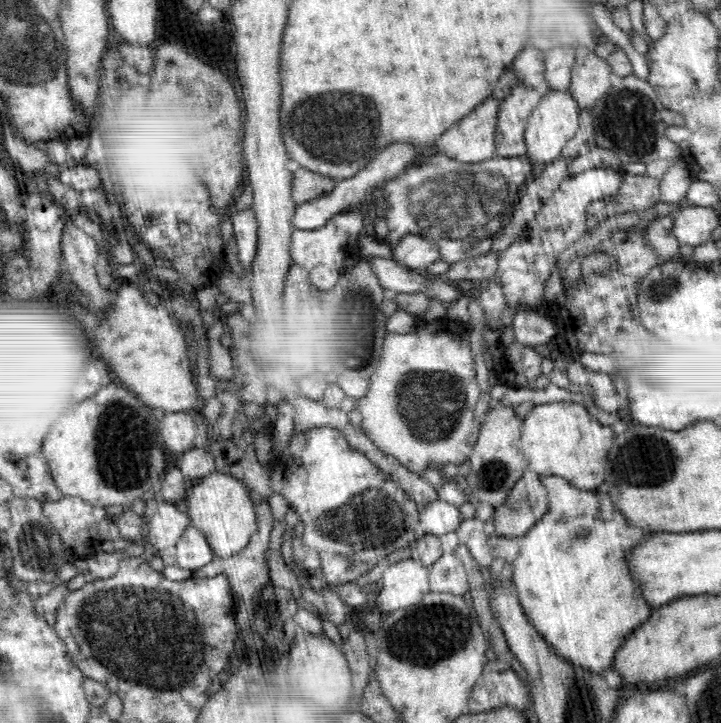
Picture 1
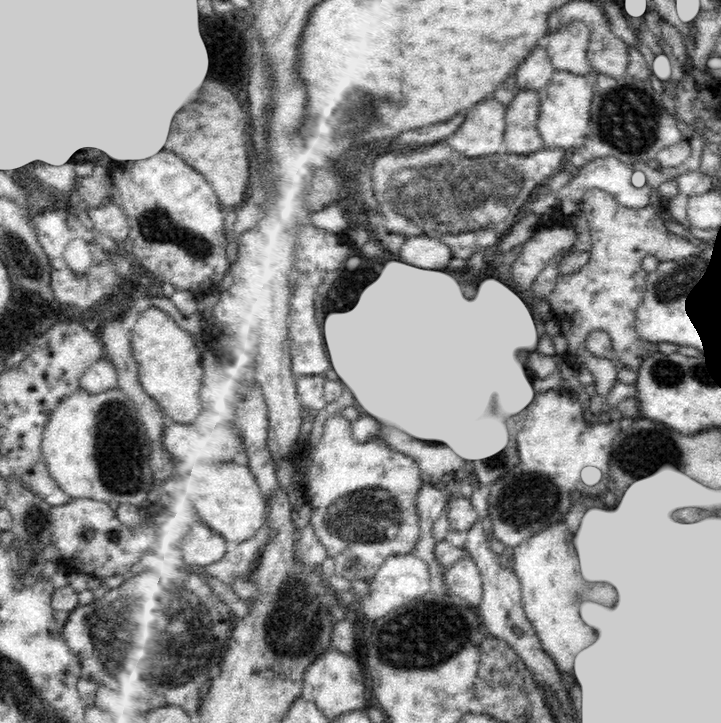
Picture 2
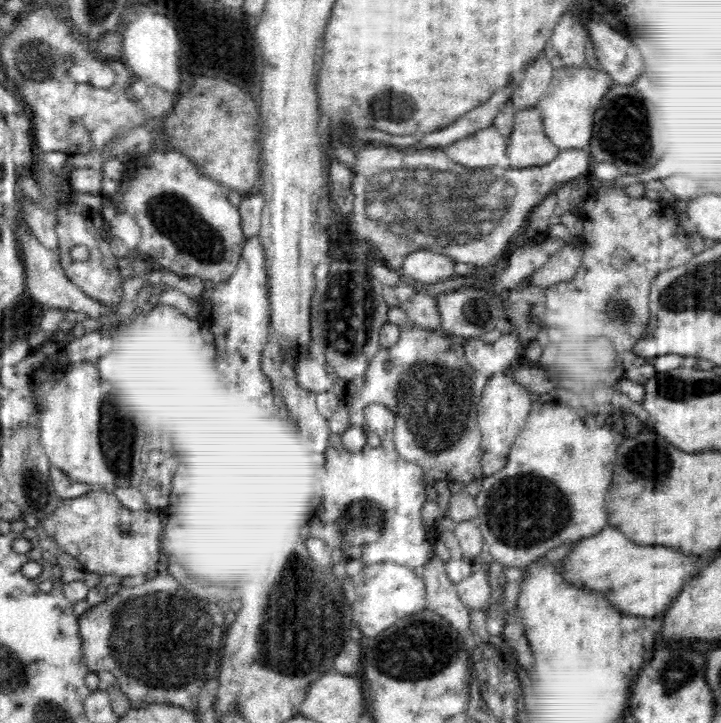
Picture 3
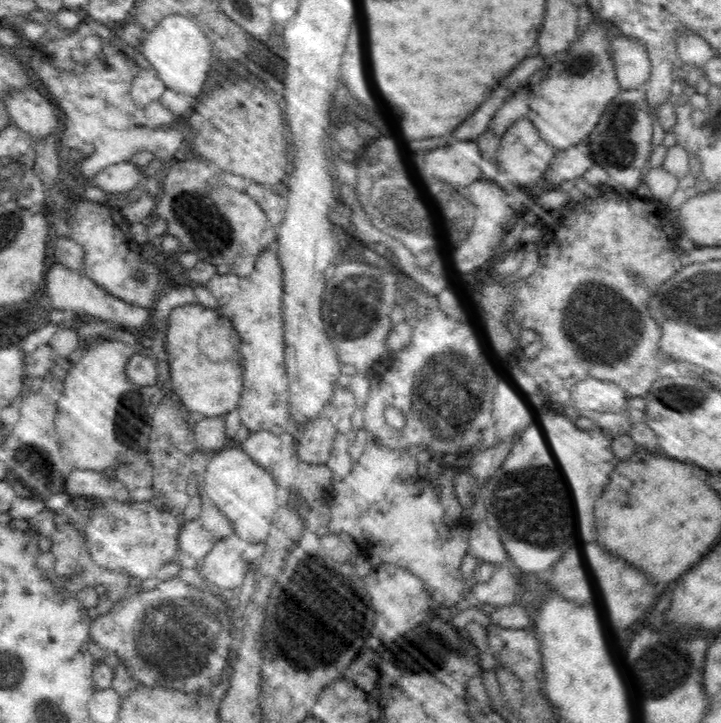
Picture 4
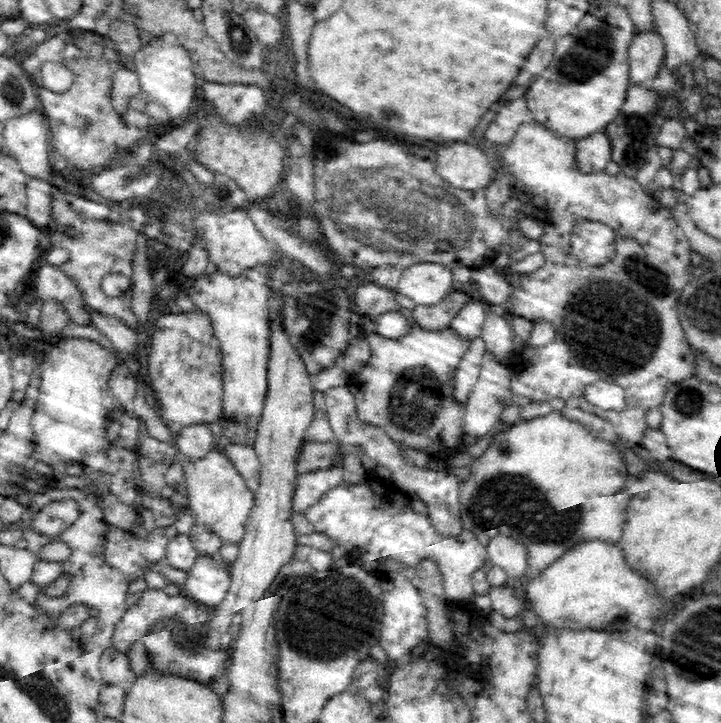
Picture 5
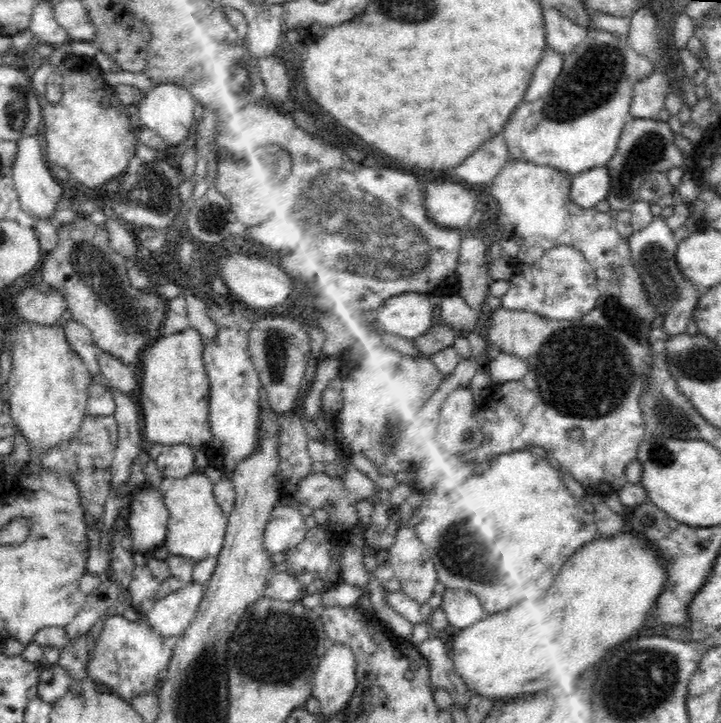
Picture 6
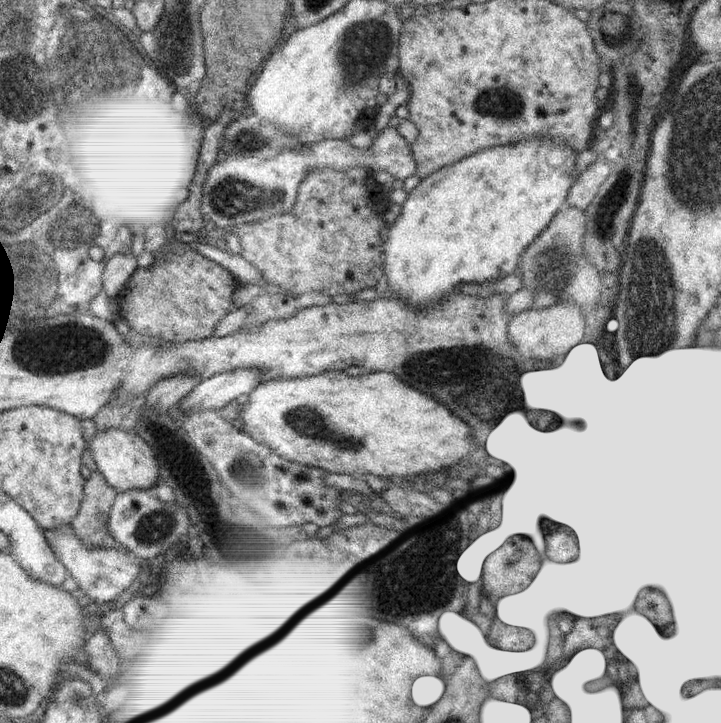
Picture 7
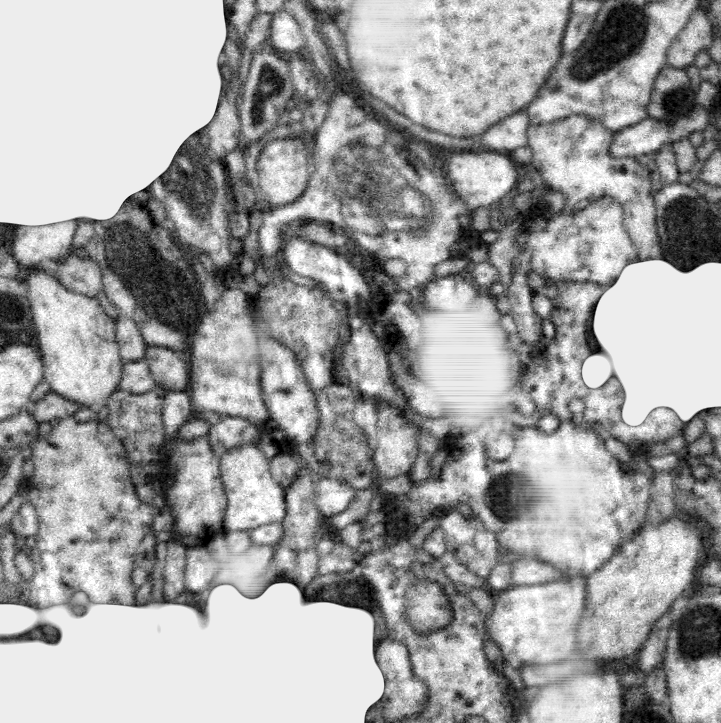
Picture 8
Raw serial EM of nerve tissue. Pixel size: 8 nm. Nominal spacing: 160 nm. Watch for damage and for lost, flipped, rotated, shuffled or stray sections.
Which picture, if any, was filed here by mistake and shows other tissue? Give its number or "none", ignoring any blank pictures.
7

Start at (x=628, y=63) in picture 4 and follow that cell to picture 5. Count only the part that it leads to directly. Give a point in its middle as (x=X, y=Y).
(x=646, y=52)

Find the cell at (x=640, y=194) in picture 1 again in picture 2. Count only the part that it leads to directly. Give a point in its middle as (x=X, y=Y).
(x=604, y=296)

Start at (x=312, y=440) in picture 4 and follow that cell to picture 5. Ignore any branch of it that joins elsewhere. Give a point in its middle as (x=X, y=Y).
(x=313, y=455)

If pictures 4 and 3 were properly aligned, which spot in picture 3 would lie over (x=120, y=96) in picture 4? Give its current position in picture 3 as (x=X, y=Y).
(x=108, y=100)

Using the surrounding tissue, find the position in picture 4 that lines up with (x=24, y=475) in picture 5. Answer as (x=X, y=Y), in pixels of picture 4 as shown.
(x=43, y=470)

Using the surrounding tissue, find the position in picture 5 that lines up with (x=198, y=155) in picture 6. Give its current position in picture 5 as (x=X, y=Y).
(x=207, y=131)

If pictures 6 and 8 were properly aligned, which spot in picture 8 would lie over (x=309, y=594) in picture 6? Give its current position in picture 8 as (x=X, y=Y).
(x=359, y=559)

